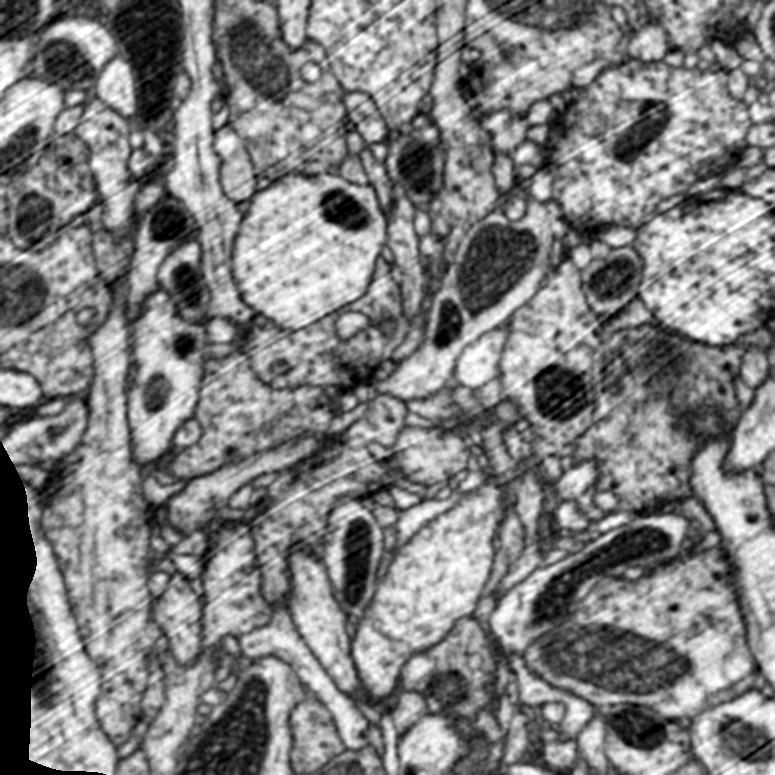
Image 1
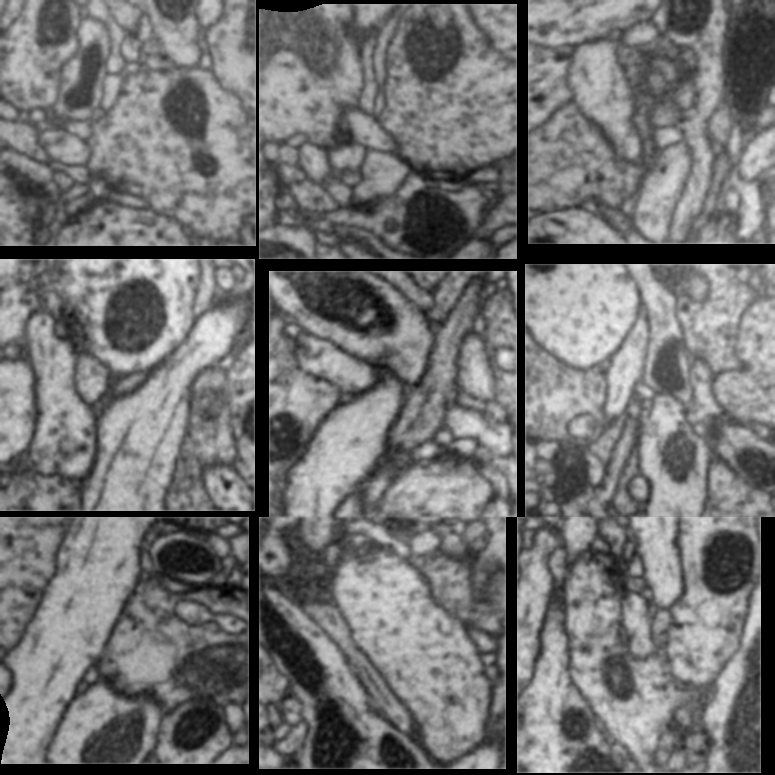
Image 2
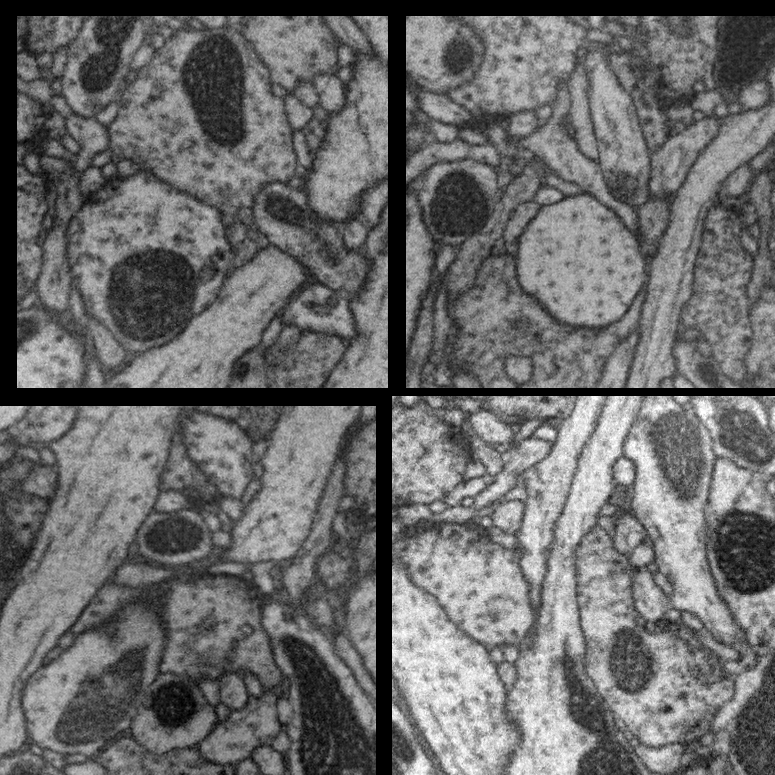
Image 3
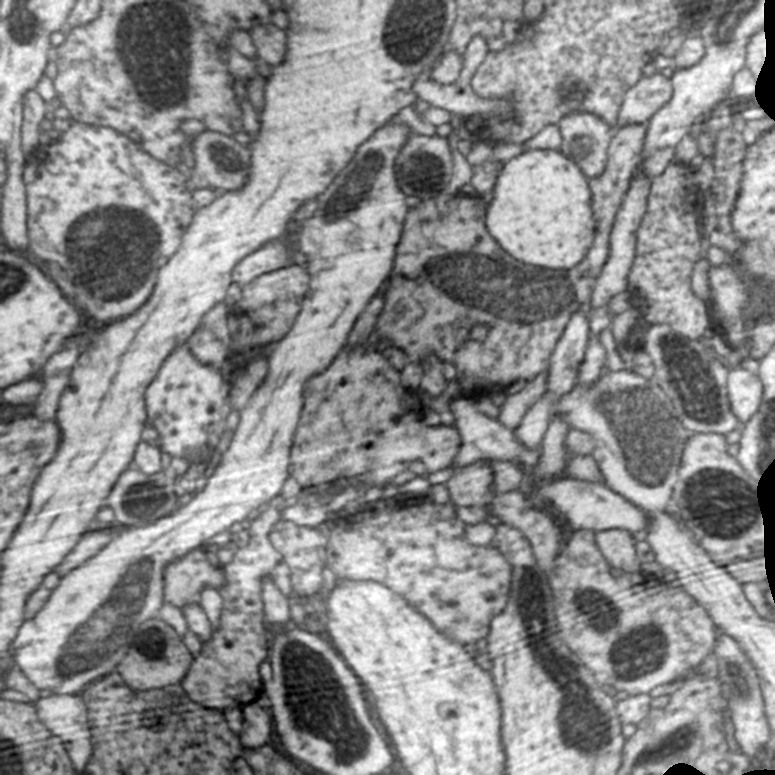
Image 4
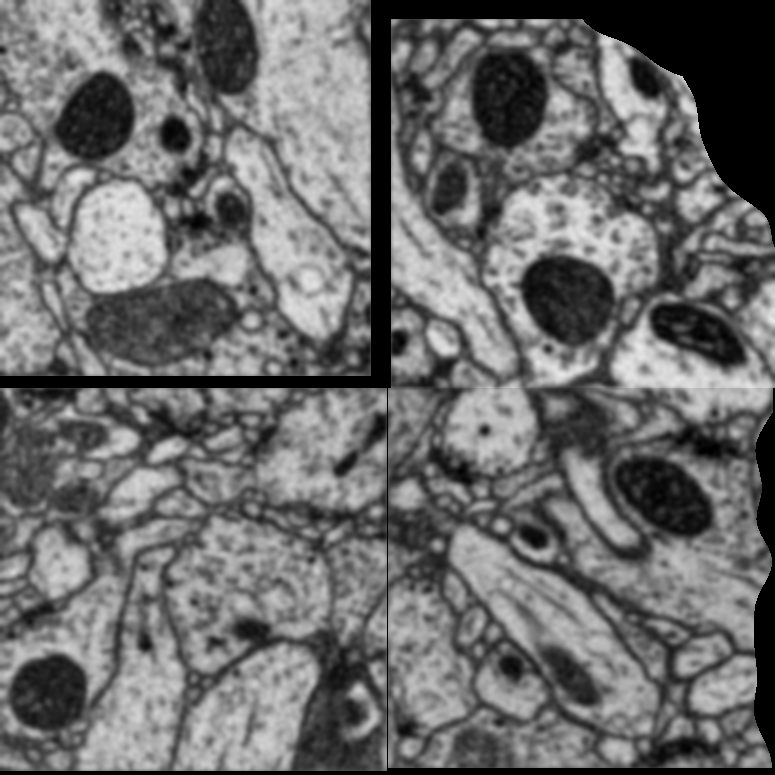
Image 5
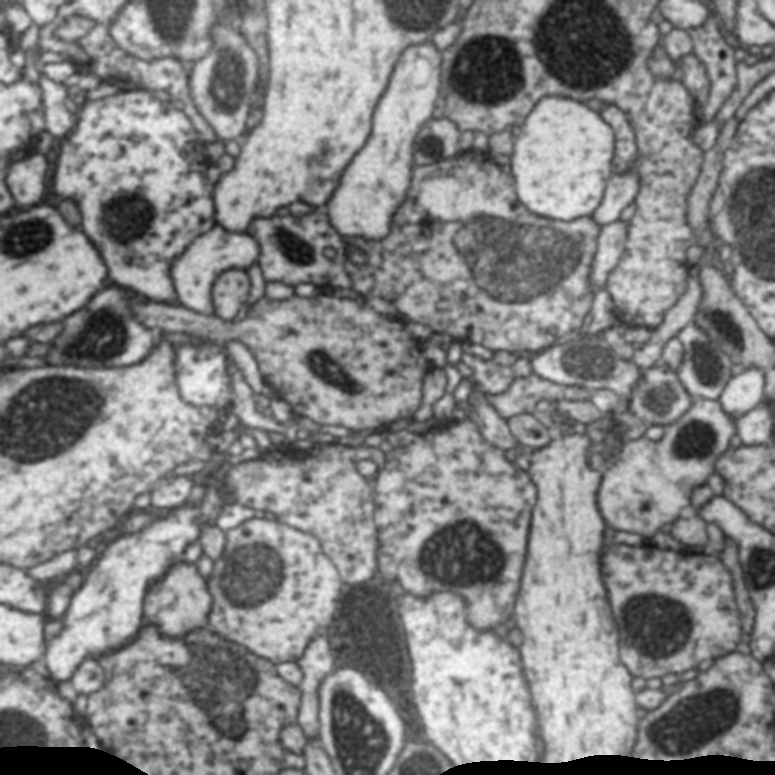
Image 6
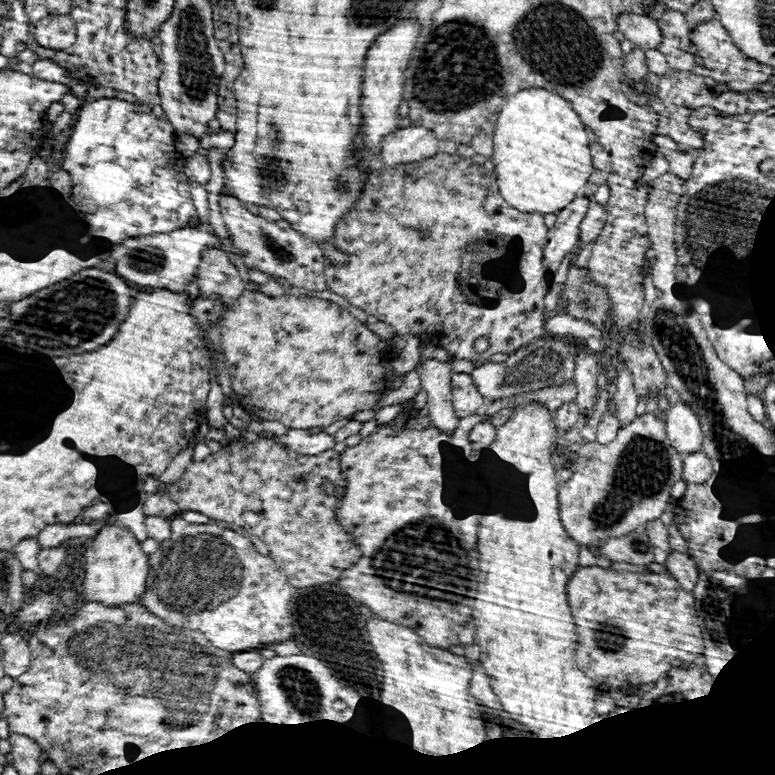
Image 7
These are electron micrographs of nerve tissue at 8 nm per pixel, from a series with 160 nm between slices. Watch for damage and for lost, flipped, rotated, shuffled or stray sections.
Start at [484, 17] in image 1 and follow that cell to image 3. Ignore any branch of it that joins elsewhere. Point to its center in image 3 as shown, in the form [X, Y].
[286, 26]

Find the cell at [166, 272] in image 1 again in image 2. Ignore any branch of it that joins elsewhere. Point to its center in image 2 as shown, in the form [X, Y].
[667, 369]

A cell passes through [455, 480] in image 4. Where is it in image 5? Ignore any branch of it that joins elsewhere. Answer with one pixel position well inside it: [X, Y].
[179, 503]

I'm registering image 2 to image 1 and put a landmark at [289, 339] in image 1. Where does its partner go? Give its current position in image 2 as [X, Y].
[582, 395]

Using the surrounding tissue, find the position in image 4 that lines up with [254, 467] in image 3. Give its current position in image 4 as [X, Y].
[228, 433]

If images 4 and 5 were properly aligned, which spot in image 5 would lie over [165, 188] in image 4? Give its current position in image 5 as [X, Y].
[505, 238]

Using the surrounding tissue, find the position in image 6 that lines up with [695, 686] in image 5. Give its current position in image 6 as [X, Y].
[15, 622]

